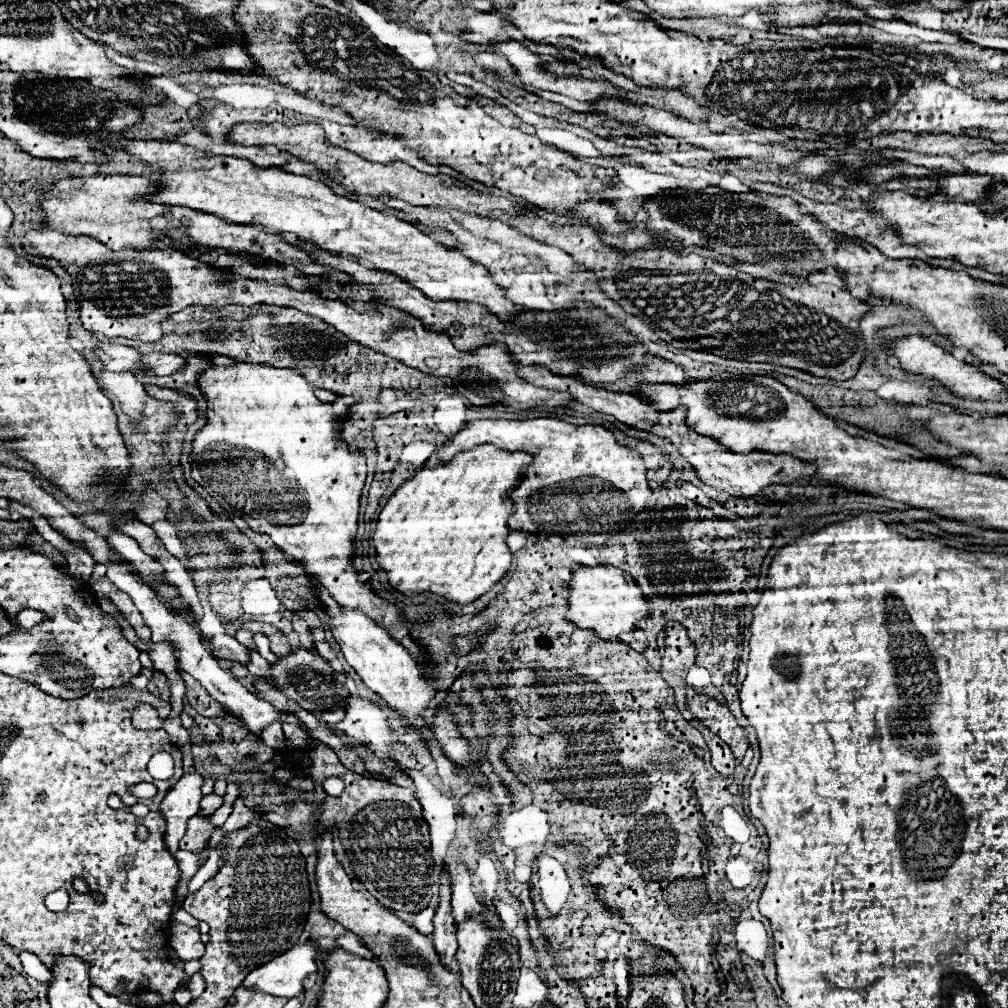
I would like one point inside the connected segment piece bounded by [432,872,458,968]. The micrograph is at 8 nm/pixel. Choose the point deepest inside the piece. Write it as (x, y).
(444, 935)

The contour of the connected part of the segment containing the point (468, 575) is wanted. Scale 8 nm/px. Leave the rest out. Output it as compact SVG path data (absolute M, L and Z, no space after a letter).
M482 444L456 454L448 464L418 468L412 478L390 496L374 532L378 564L388 572L392 588L408 596L430 590L458 604L474 602L492 590L492 586L508 574L512 564L512 552L506 544L510 532L508 518L514 508L510 494L522 480L528 464L532 464L532 454L528 452L508 452L492 444Z

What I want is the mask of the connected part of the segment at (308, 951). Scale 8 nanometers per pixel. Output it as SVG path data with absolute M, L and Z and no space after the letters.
M308 940L304 944L292 946L288 952L280 954L276 960L262 964L244 978L244 986L274 996L292 998L304 992L304 980L318 972L316 966L318 946Z

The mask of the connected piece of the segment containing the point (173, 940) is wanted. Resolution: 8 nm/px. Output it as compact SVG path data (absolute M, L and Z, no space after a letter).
M176 924L170 928L170 946L176 950L176 954L188 962L188 960L200 960L204 956L204 944L200 940L200 930L190 928L184 924Z

